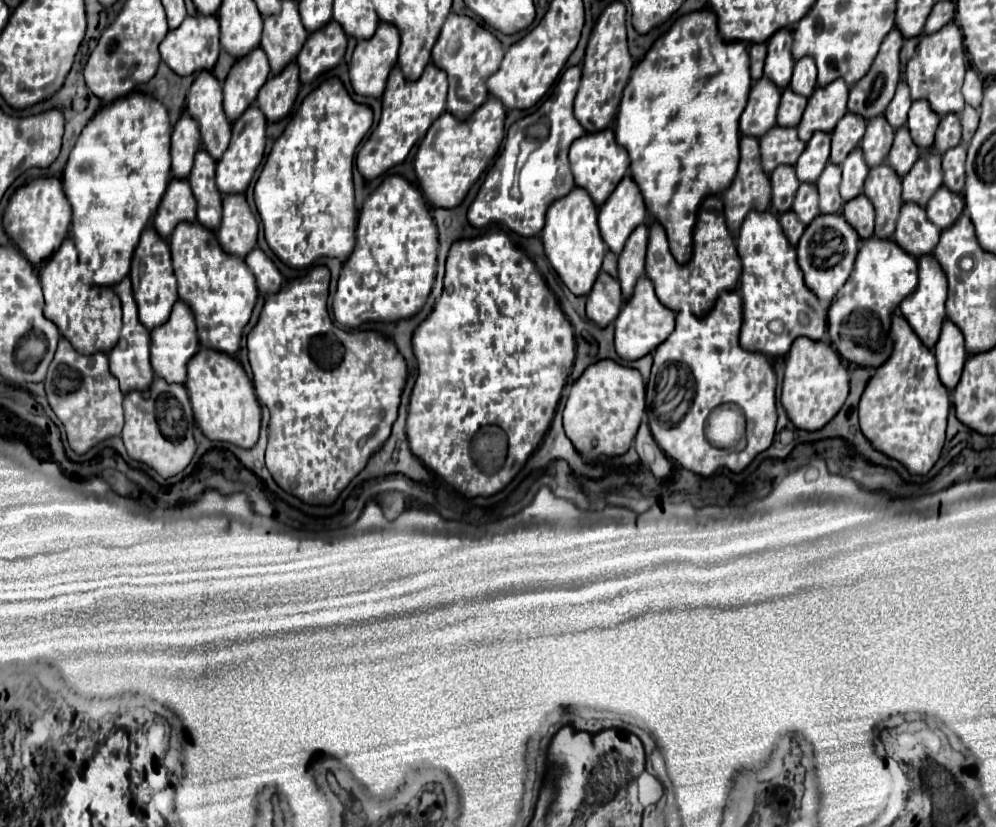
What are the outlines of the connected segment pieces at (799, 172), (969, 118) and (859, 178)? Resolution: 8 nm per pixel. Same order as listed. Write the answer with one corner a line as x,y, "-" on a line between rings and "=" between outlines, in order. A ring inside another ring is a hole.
816,132
794,166
798,180
814,184
822,174
824,166
828,164
828,156
830,156
830,134
=
966,106
964,112
960,114
960,120
962,120
962,146
966,146
966,148
968,148
968,142
972,140
972,134
978,128
978,118
980,118
978,110
974,110
970,106
=
856,148
852,150
852,154
848,154
848,158
840,164
842,168
842,184
840,184
840,196
844,202
856,198
858,194
862,194
864,188
864,180
868,176
868,166
864,162
862,150

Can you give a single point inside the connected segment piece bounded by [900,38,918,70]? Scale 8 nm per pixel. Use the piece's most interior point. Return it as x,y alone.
909,48

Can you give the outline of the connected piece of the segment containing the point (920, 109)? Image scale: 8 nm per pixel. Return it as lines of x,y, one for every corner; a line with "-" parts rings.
914,102
908,112
908,130
918,148
930,148
938,128
940,116
928,110
928,102

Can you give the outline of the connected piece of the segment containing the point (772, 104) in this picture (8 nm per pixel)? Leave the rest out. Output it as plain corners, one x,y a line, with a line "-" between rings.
768,78
754,82
748,98
748,106
740,118
740,132
744,136
760,138
772,126
776,126
776,110
780,104
780,88
772,86

